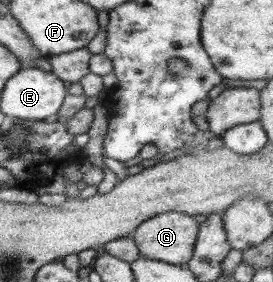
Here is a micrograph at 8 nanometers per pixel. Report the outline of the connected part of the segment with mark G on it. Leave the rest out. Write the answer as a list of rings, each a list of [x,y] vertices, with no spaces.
[[[179,212],[160,213],[139,224],[131,237],[143,258],[169,262],[171,265],[186,264],[194,255],[194,245],[198,241],[200,223],[196,217]]]

